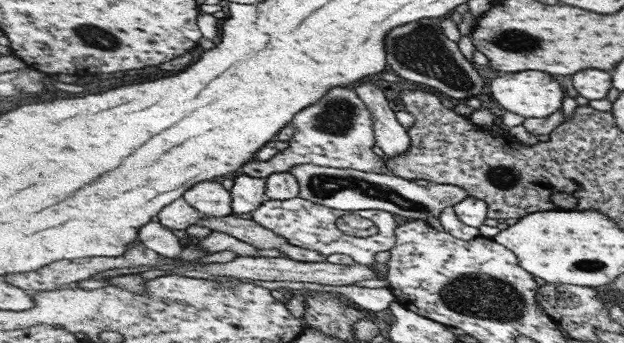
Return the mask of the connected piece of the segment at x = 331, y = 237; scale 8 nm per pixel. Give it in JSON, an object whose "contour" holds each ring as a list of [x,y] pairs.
{"contour":[[[300,197],[288,200],[268,199],[264,204],[252,211],[250,216],[260,226],[274,231],[274,234],[280,234],[292,246],[316,250],[316,252],[320,252],[324,256],[346,254],[346,256],[351,256],[356,263],[373,267],[375,264],[374,256],[378,252],[390,251],[395,248],[395,244],[398,241],[395,230],[399,224],[396,222],[394,214],[385,210],[357,210],[356,213],[363,221],[373,222],[377,228],[377,233],[368,237],[355,237],[353,234],[344,234],[338,229],[336,221],[340,216],[346,214],[346,211],[322,206],[318,202],[308,201],[308,199]]]}

